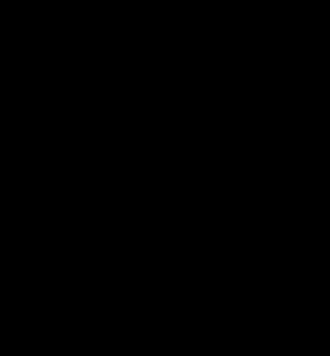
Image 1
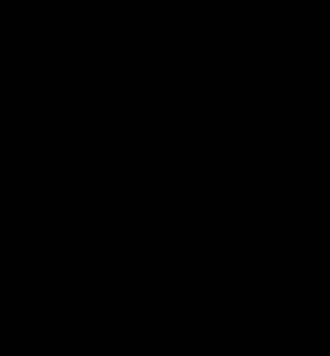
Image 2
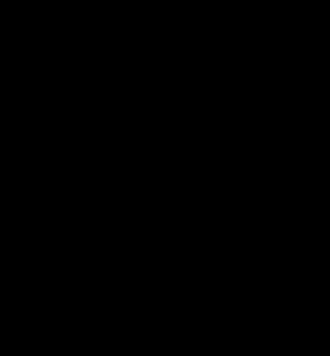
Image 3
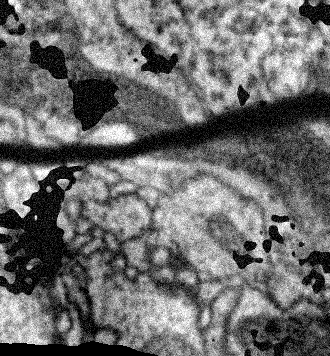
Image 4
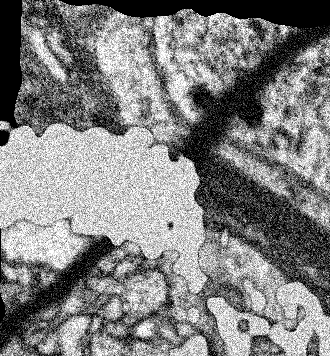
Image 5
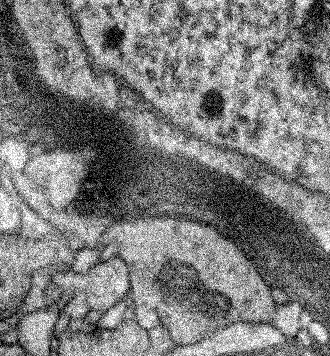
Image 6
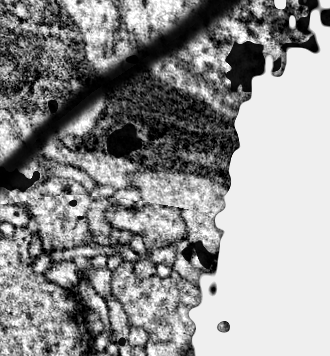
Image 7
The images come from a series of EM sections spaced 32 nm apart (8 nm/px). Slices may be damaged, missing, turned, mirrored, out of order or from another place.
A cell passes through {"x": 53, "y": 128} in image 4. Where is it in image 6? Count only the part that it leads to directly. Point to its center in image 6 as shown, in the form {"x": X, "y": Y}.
{"x": 15, "y": 154}

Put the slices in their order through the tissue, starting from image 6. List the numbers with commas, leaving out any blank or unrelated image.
6, 5, 7, 4

